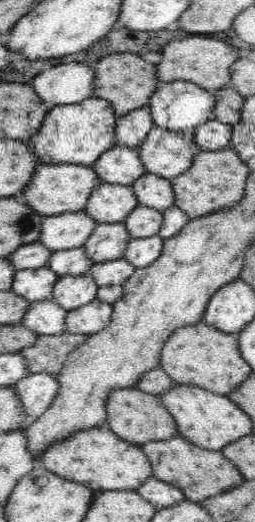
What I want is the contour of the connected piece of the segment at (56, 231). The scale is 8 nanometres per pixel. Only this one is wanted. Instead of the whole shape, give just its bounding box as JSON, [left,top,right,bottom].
[39,210,98,252]

